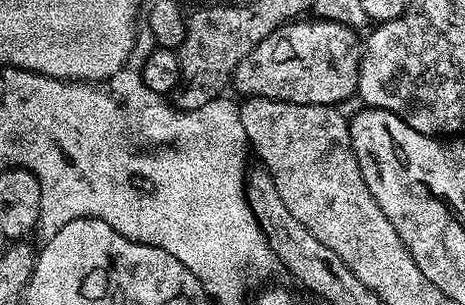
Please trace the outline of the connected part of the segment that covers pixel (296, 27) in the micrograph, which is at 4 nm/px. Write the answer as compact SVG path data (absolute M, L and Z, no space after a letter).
M300 18L283 24L242 58L232 84L244 98L261 96L295 104L338 106L358 92L362 40L356 36L357 29L333 20Z

